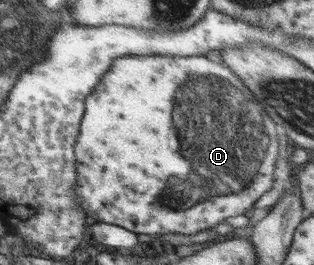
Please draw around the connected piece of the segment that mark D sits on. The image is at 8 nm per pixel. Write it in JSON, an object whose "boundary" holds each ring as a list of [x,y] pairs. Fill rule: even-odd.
{"boundary":[[[132,55],[116,59],[110,71],[104,75],[102,83],[96,91],[88,97],[88,107],[82,123],[80,133],[80,147],[75,147],[77,159],[77,172],[79,173],[79,187],[77,187],[77,200],[85,209],[88,216],[98,222],[109,223],[125,227],[134,233],[143,233],[158,237],[163,233],[195,234],[218,223],[228,217],[242,215],[252,209],[252,205],[264,197],[274,185],[274,171],[280,159],[280,128],[272,126],[266,108],[248,89],[248,84],[240,79],[227,64],[211,56],[179,56],[167,55],[164,57],[146,57],[146,55]],[[152,179],[160,179],[160,191],[152,191]]]}

